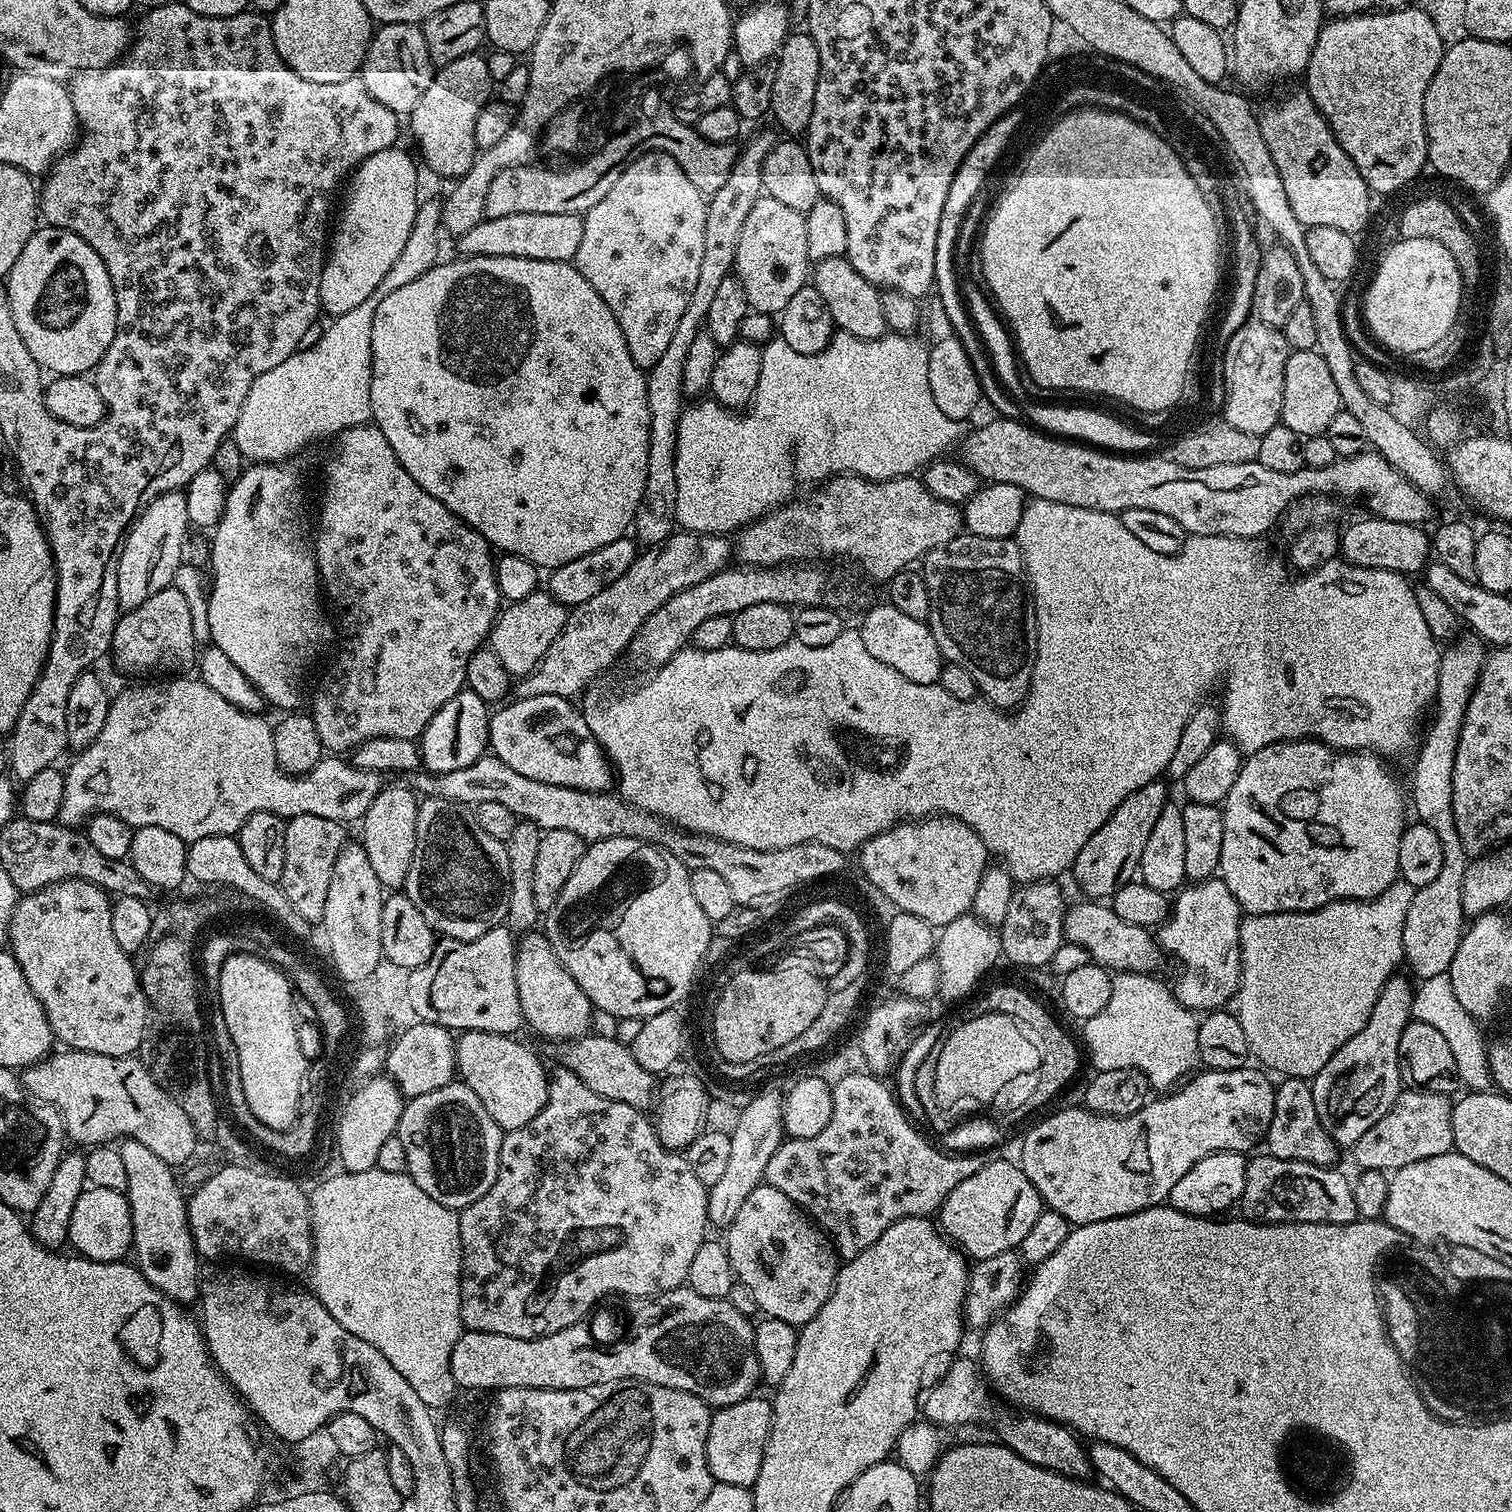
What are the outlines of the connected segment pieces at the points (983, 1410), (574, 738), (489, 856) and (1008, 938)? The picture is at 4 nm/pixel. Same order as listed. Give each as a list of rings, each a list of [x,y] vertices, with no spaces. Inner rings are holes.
[[[956,1359],[947,1374],[934,1387],[927,1389],[922,1400],[923,1419],[941,1429],[956,1428],[959,1424],[992,1424],[996,1431],[995,1439],[1014,1454],[1026,1458],[1026,1462],[1034,1462],[1034,1466],[1069,1476],[1071,1480],[1087,1481],[1093,1475],[1093,1470],[1081,1437],[1054,1420],[1023,1414],[997,1402],[988,1389],[981,1365],[972,1360]]]
[[[532,695],[503,705],[490,718],[489,747],[493,755],[536,782],[587,792],[609,791],[614,784],[611,760],[593,738],[583,711],[573,704],[565,696]]]
[[[435,798],[421,799],[419,806],[418,830],[416,831],[416,841],[414,842],[414,862],[410,862],[410,874],[406,878],[402,889],[403,895],[408,896],[410,902],[414,902],[414,906],[418,906],[418,910],[422,910],[422,915],[425,916],[426,922],[430,922],[430,926],[435,928],[441,937],[450,940],[473,940],[482,934],[486,934],[486,930],[501,927],[507,921],[508,903],[510,902],[510,882],[508,881],[510,878],[510,858],[506,858],[505,841],[490,838],[490,834],[486,834],[486,830],[482,830],[482,826],[478,826],[475,811],[471,807],[458,802],[437,800]]]
[[[1036,880],[1013,891],[1005,921],[998,928],[1003,959],[1020,968],[1051,965],[1058,946],[1064,939],[1064,892],[1052,880]]]

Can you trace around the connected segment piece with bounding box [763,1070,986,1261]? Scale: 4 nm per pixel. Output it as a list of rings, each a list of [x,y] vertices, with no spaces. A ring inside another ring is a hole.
[[[867,1070],[852,1071],[846,1074],[841,1080],[832,1084],[834,1110],[830,1114],[830,1122],[826,1122],[826,1127],[814,1138],[785,1139],[784,1143],[778,1146],[774,1158],[770,1158],[770,1162],[766,1162],[763,1183],[774,1186],[774,1190],[782,1190],[782,1194],[786,1194],[786,1198],[793,1200],[801,1210],[815,1221],[831,1240],[832,1247],[835,1248],[837,1257],[841,1261],[852,1260],[858,1254],[862,1254],[862,1250],[874,1246],[874,1242],[878,1242],[878,1238],[882,1238],[886,1229],[894,1226],[894,1222],[898,1222],[902,1218],[931,1217],[933,1214],[939,1213],[940,1207],[944,1205],[944,1199],[950,1194],[950,1190],[954,1190],[954,1186],[958,1186],[958,1182],[966,1182],[966,1178],[970,1178],[970,1174],[978,1174],[978,1170],[986,1163],[985,1157],[980,1154],[949,1154],[939,1147],[936,1149],[918,1129],[912,1128],[907,1114],[900,1109],[899,1102],[892,1097],[891,1090],[883,1082],[883,1079]]]

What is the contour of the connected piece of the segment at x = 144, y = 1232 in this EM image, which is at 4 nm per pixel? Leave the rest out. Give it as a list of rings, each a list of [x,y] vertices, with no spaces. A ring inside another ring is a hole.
[[[121,1139],[118,1144],[122,1163],[126,1166],[126,1195],[132,1215],[132,1252],[140,1273],[162,1294],[181,1306],[200,1295],[201,1257],[196,1254],[192,1229],[188,1227],[186,1192],[176,1181],[173,1165],[162,1162],[154,1150],[137,1140]],[[136,1256],[136,1257],[135,1257]]]

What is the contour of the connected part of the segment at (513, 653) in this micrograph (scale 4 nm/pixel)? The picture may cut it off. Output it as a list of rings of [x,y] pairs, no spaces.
[[[533,594],[501,607],[496,624],[492,627],[490,647],[513,678],[523,678],[533,672],[568,621],[569,609],[565,605],[553,600],[551,595],[540,595]]]

